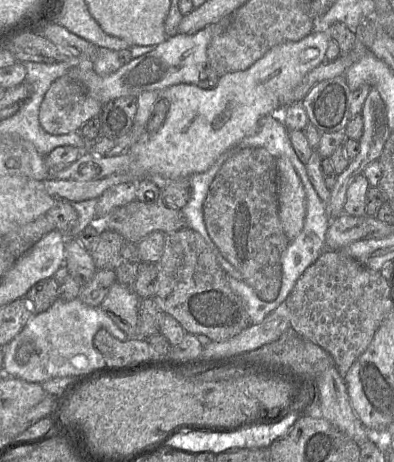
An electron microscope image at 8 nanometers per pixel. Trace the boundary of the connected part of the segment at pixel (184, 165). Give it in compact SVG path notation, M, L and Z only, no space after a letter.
M311 32L297 42L287 42L271 48L262 58L244 71L223 75L212 89L202 89L193 84L180 83L156 91L159 98L169 102L169 110L163 126L154 134L145 134L131 146L127 154L132 161L147 171L154 181L174 180L206 172L219 156L238 144L242 139L255 134L260 120L273 112L279 112L292 103L292 93L303 78L325 61L330 36L328 32Z

